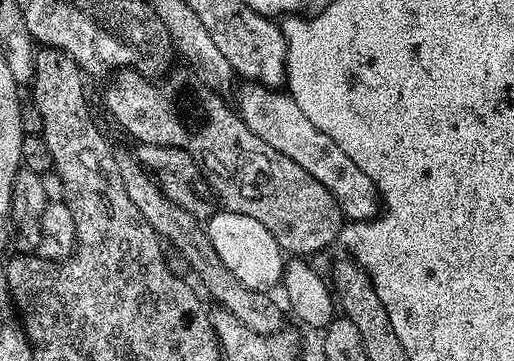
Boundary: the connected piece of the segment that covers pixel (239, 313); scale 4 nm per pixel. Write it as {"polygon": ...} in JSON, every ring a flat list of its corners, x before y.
{"polygon":[[131,155,119,157,118,174,122,178,122,186,126,186,126,194,130,194,130,202,138,206,138,214,142,214,146,222,150,222,150,226,159,234,161,241,169,245,172,243,180,251,181,256,196,271,197,278,204,283,205,290,216,299,215,303,219,307,230,310,230,314,234,314,234,318,238,318,242,326,250,326,250,330,263,336,279,332,285,327,284,316,280,313,279,306,271,300,271,295,242,286,242,282,238,282,238,278,234,278,234,274,230,274,226,266,222,266,222,258,214,254,214,246,210,246,210,238,201,221,182,206,178,206,178,202,170,202,170,198,162,194,152,175,141,164,137,164]]}

